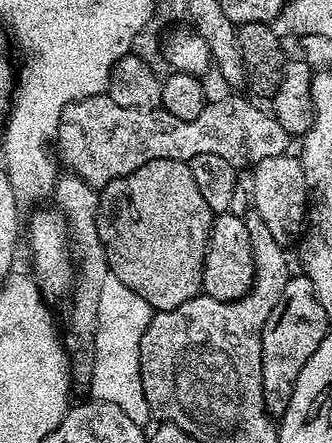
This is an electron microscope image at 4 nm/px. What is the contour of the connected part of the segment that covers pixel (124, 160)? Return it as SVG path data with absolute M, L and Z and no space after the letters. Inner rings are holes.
M108 95L87 97L71 103L63 111L55 138L55 153L68 172L94 187L131 175L131 171L155 159L188 162L195 155L223 155L223 159L235 166L252 167L263 159L282 156L288 150L285 148L291 141L290 134L279 127L272 112L265 110L264 113L245 97L210 100L203 112L190 121L175 119L175 115L160 107L119 107Z

